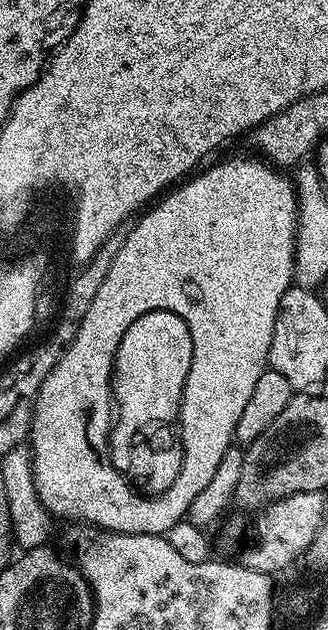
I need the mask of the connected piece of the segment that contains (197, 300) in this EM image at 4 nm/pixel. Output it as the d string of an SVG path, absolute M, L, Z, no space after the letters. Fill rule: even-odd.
M255 156L252 157L228 157L225 161L220 161L217 165L210 166L209 169L201 168L191 179L185 180L183 183L177 184L171 191L165 192L139 218L141 221L136 226L133 224L129 228L126 243L122 243L118 255L110 263L110 271L106 275L106 279L102 279L102 287L98 287L98 295L94 295L94 303L90 303L90 311L86 311L86 315L81 319L74 339L69 343L62 356L56 360L56 366L50 371L50 375L46 375L46 379L38 391L36 406L32 408L30 444L32 446L34 481L38 487L38 495L53 518L69 517L72 521L85 521L88 524L85 526L95 527L97 530L110 533L167 534L169 532L167 529L174 528L179 521L183 522L187 518L190 503L194 503L194 498L206 488L206 483L210 483L218 463L222 463L222 455L226 455L226 451L233 448L238 419L242 416L242 411L246 408L246 403L250 400L250 394L254 391L254 386L258 383L258 379L263 375L264 370L269 368L268 356L270 355L270 343L274 339L276 316L280 310L282 295L286 295L286 291L293 288L294 274L296 272L298 202L296 200L296 187L293 178L291 176L283 177L280 174L283 172L279 168L273 167L263 159L257 159ZM155 309L170 311L188 324L192 342L194 343L194 355L192 356L192 366L188 372L188 378L184 384L184 397L180 401L180 426L178 432L180 440L184 442L182 471L178 475L178 479L174 479L174 483L165 493L141 495L114 468L112 458L109 456L110 434L114 424L112 364L116 362L118 343L122 343L122 335L126 335L126 327L130 327L130 323L134 323L134 319L138 319Z

